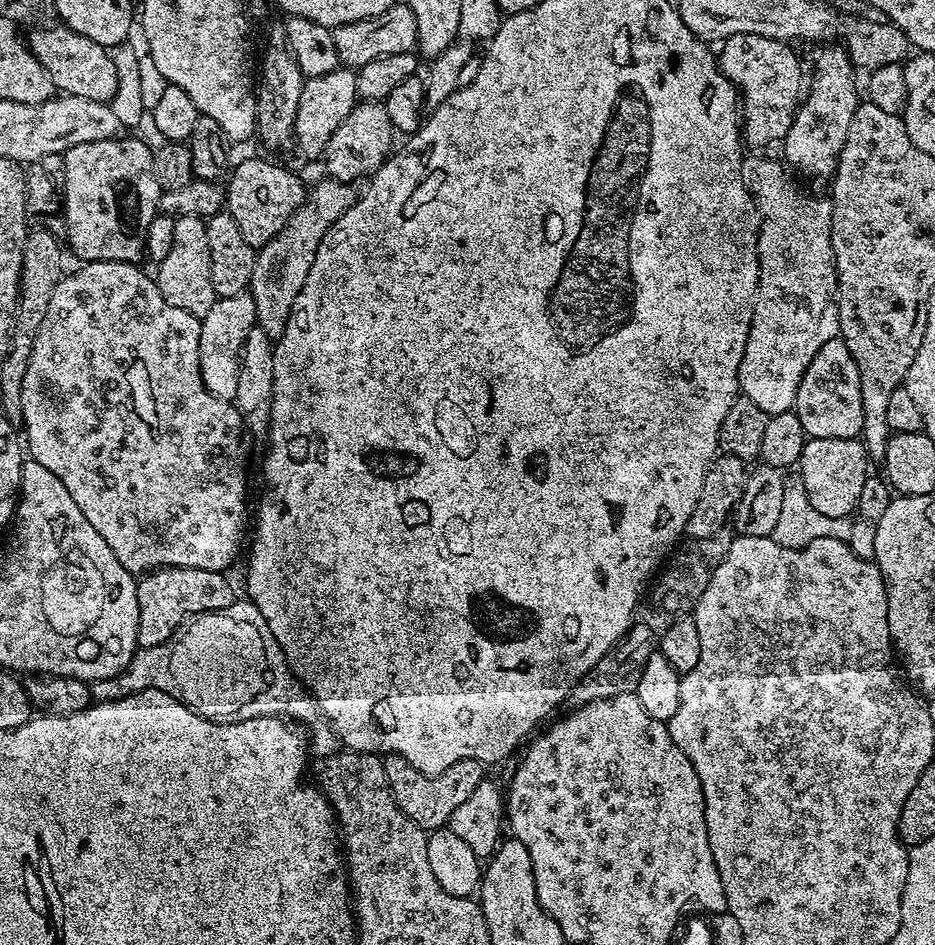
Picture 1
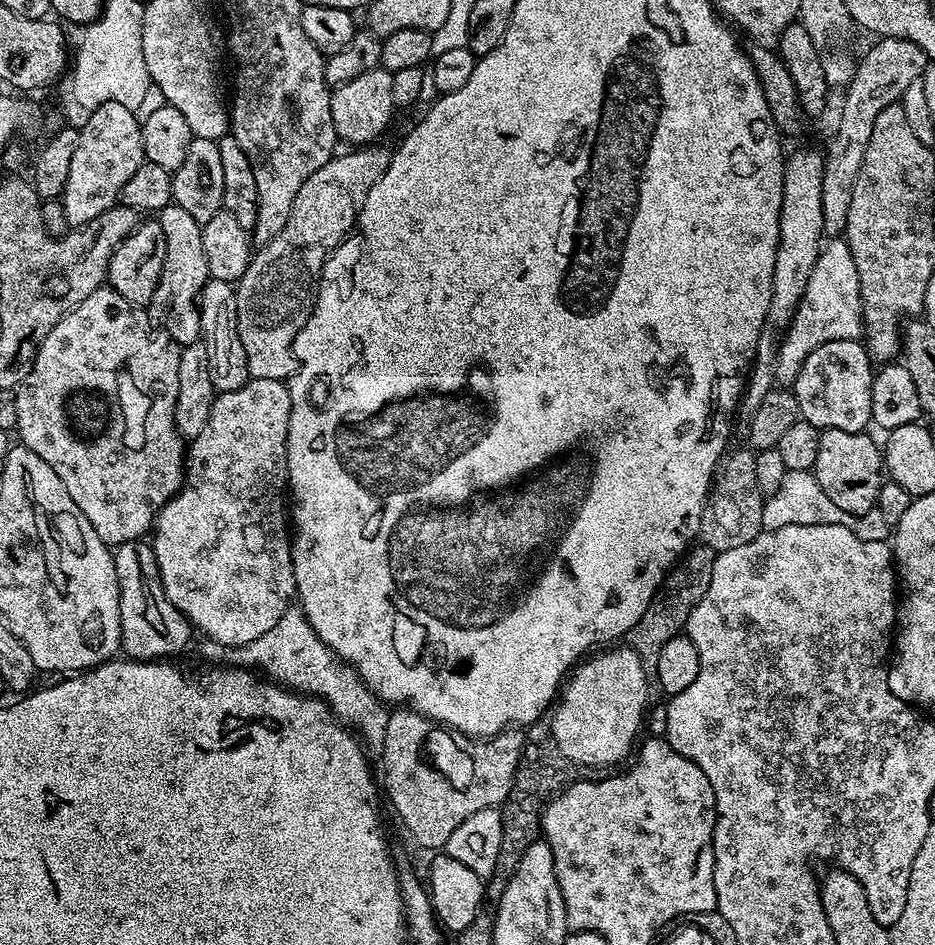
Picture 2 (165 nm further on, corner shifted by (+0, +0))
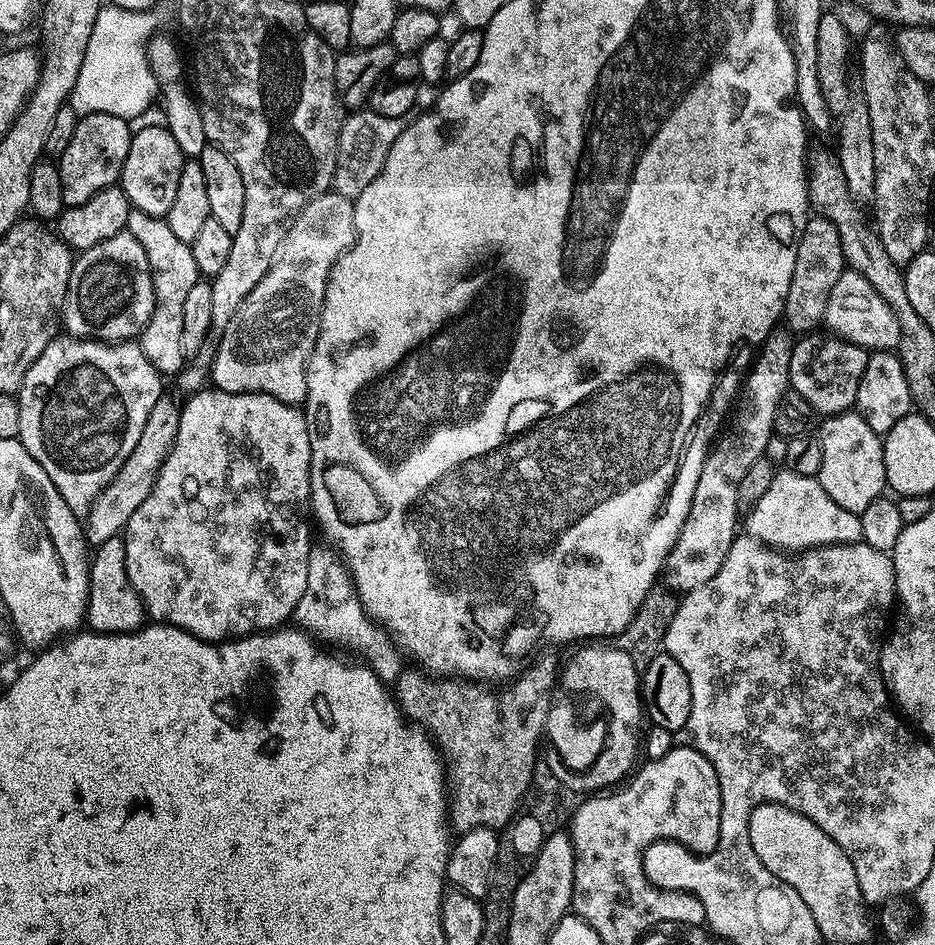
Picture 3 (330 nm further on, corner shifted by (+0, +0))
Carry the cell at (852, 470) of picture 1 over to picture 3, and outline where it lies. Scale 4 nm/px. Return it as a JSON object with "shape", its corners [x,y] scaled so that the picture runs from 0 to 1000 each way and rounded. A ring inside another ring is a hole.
{"shape":[[[908,434],[884,441],[876,450],[875,460],[879,468],[879,493],[875,507],[879,519],[883,519],[883,523],[901,535],[901,540],[922,543],[930,531],[947,524],[950,507],[945,492],[945,468],[942,458],[926,451],[919,436]]]}

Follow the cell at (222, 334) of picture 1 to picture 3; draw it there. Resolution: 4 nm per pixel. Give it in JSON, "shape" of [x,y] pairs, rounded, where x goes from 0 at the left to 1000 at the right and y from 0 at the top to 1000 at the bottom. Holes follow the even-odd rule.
{"shape":[[[180,417],[171,418],[169,425],[165,425],[165,434],[160,434],[160,442],[156,442],[156,451],[152,455],[152,463],[148,463],[148,472],[143,472],[139,485],[130,491],[130,497],[113,513],[109,523],[105,523],[92,543],[92,571],[95,577],[105,578],[118,569],[128,567],[139,552],[143,540],[152,535],[171,501],[173,489],[186,472],[193,451],[194,433],[194,429],[187,428]]]}

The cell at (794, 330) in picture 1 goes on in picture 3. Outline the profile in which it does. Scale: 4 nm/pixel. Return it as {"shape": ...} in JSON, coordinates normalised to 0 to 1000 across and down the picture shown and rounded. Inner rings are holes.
{"shape":[[[904,286],[896,298],[892,298],[879,343],[889,354],[899,356],[902,360],[917,364],[929,374],[952,372],[963,366],[963,342],[956,328],[952,328],[943,311],[939,311],[939,307],[935,307],[935,303],[930,303],[930,298],[922,294],[922,290],[910,286]]]}

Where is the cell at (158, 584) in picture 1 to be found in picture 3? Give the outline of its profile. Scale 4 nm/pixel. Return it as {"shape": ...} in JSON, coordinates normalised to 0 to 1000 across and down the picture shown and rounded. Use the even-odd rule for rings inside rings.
{"shape":[[[128,567],[109,574],[102,581],[96,593],[98,619],[94,625],[94,651],[92,660],[99,669],[119,671],[122,669],[144,669],[155,659],[156,649],[150,630],[143,624],[135,607],[133,572]]]}

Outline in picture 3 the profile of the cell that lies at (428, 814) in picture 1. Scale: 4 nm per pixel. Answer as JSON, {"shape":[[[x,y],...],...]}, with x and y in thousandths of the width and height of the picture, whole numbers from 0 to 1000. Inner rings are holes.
{"shape":[[[576,694],[556,714],[534,726],[495,717],[467,717],[445,705],[433,706],[424,719],[421,735],[428,752],[440,765],[452,770],[462,780],[475,801],[479,866],[484,877],[492,880],[501,880],[504,876],[536,878],[542,875],[557,855],[557,847],[568,830],[575,805],[573,796],[579,786],[573,784],[573,779],[582,764],[586,729],[597,723],[597,703],[595,705],[594,696]]]}

